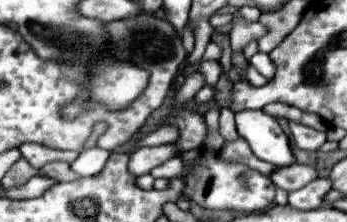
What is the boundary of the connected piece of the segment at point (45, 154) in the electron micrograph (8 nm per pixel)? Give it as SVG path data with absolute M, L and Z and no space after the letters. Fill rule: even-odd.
M21 144L21 154L23 158L33 166L33 168L41 168L43 164L51 162L51 160L65 160L65 162L73 162L77 158L77 152L69 152L69 150L55 150L55 148L43 148L43 144Z

